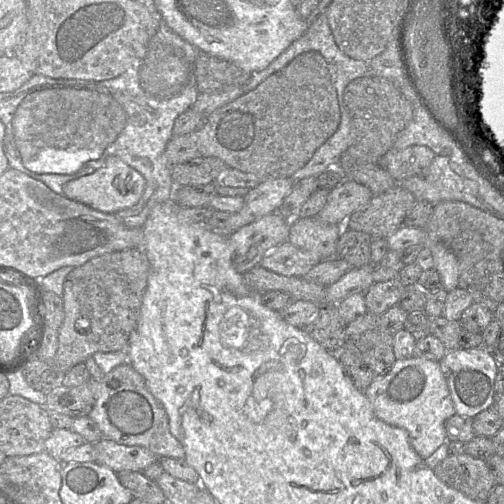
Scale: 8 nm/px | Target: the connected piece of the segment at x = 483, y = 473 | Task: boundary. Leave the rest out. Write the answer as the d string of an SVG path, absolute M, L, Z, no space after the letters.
M467 453L448 455L433 470L444 484L478 502L486 502L496 485L486 460Z

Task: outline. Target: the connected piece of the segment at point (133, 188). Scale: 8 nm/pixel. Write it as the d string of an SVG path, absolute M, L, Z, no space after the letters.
M110 156L105 159L104 165L93 173L67 181L63 186L63 195L98 211L116 213L136 205L145 187L146 180L138 171L118 157Z

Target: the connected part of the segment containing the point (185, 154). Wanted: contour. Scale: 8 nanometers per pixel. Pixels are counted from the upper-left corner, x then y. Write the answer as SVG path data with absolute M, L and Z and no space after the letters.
M311 51L293 59L284 69L268 77L254 90L215 110L200 130L173 136L166 147L165 157L170 166L198 158L214 157L229 168L254 175L261 181L270 178L290 178L335 134L340 122L341 108L337 92L331 83L331 72L322 55Z

